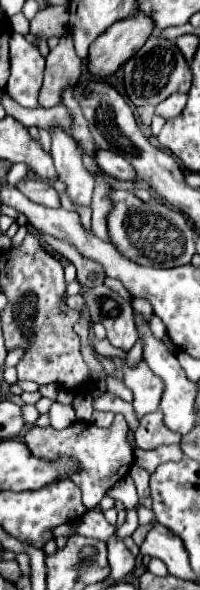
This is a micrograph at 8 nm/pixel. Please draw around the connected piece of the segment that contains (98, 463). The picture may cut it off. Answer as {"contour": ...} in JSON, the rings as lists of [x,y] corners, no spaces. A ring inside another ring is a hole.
{"contour":[[[117,414],[109,428],[99,428],[91,422],[75,422],[65,430],[55,430],[51,426],[44,428],[34,426],[23,436],[23,440],[29,446],[29,450],[33,452],[33,456],[37,456],[41,460],[55,462],[57,458],[63,458],[63,456],[75,460],[77,472],[73,476],[69,474],[69,480],[73,480],[81,488],[83,504],[87,508],[95,508],[99,504],[99,500],[105,496],[105,492],[113,484],[123,480],[131,468],[133,452],[131,452],[131,448],[127,448],[127,432],[129,432],[129,426],[127,426],[125,418],[121,414]]]}

